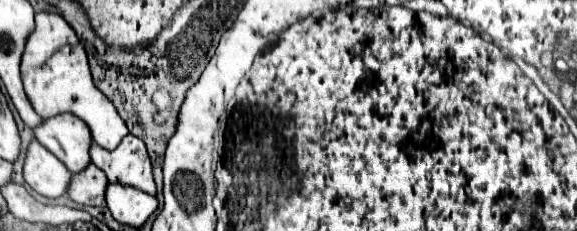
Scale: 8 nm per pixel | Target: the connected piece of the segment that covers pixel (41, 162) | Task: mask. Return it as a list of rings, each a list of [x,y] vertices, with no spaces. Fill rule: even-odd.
[[[37,140],[31,142],[23,168],[25,182],[47,198],[59,198],[67,192],[71,182],[71,172],[65,168],[61,160],[57,160],[47,148],[43,148]]]

